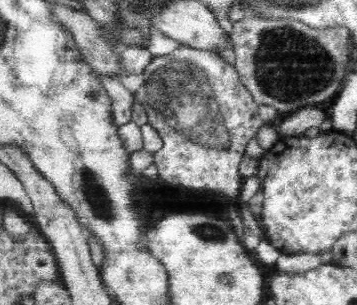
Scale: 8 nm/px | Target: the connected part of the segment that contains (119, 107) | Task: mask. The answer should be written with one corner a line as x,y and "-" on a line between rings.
98,76
99,83
110,100
110,116
115,127
131,122
132,109
135,104
134,94
121,84
119,78

